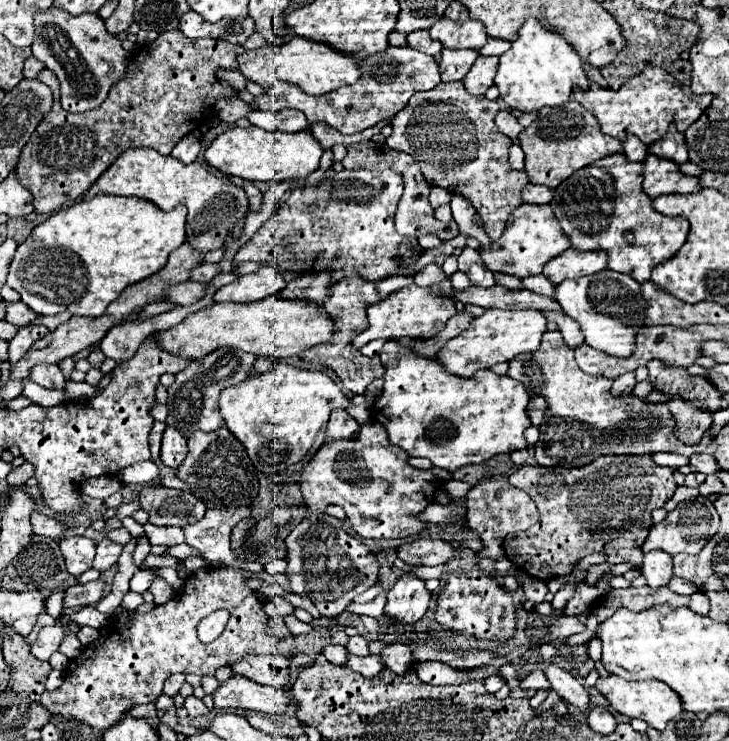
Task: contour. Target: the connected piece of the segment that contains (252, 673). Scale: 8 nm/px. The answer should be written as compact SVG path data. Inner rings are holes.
M279 651L269 655L247 655L231 665L231 669L255 683L285 687L289 683L289 661Z

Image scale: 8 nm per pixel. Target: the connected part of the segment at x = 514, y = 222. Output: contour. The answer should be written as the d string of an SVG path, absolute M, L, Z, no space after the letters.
M523 203L511 213L503 235L497 241L493 241L491 249L481 251L481 259L487 269L499 271L499 273L509 273L509 275L515 275L521 279L521 277L541 273L545 263L551 257L563 253L569 247L571 247L571 241L567 241L567 235L559 227L559 221L555 219L551 205Z

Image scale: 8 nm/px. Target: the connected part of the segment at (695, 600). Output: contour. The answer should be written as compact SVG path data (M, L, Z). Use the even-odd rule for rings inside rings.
M695 591L693 595L689 595L689 607L695 613L699 613L699 615L707 615L707 611L709 611L709 599L707 599L707 595L701 593L701 591Z

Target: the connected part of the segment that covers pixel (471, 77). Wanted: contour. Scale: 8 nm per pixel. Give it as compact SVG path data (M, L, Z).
M479 55L477 61L471 65L469 73L463 79L465 89L471 95L483 95L493 85L493 77L495 77L495 71L497 71L497 63L499 63L499 57Z

